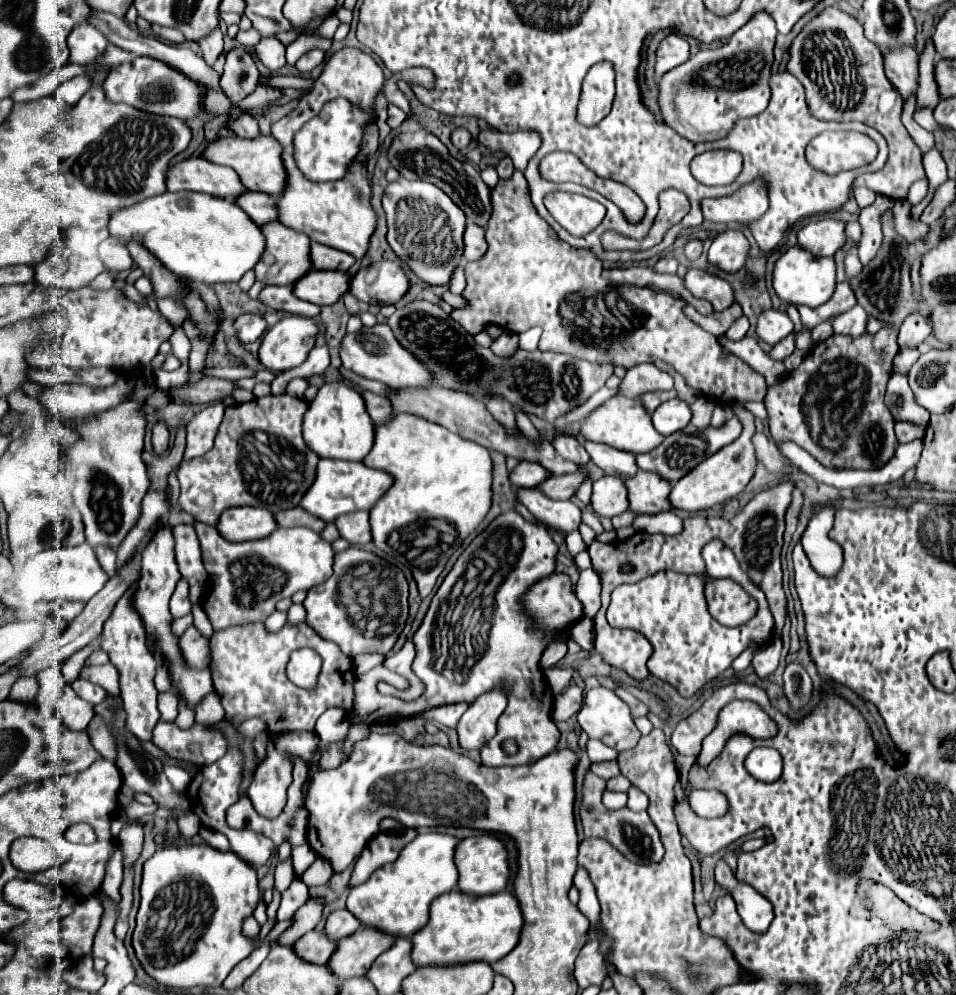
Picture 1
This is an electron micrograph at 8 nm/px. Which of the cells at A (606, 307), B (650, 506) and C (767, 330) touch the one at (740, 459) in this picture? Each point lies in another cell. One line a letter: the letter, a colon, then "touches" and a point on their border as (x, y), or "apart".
A: touches (736, 402)
B: touches (669, 497)
C: apart

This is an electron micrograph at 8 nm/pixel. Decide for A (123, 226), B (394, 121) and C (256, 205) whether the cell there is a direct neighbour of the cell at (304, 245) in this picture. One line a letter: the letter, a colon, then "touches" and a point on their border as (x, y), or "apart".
A: touches (265, 245)
B: apart
C: touches (268, 223)

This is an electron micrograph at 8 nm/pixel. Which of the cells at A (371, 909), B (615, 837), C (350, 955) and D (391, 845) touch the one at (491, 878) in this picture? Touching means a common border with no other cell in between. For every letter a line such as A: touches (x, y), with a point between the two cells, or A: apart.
A: touches (456, 865)
B: apart
C: apart
D: apart

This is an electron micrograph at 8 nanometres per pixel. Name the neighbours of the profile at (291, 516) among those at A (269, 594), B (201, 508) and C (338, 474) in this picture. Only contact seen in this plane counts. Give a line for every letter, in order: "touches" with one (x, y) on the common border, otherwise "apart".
A: touches (301, 526)
B: touches (287, 509)
C: touches (312, 514)

